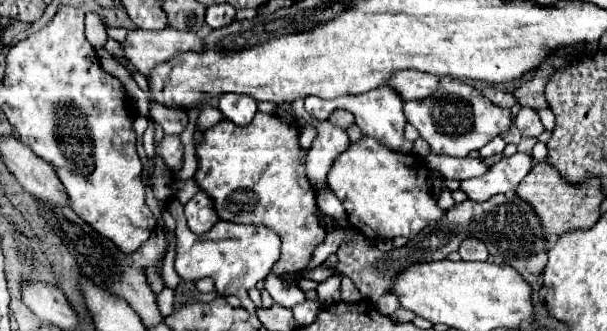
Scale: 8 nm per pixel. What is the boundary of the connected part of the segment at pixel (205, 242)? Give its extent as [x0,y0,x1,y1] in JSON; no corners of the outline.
[167,199,281,311]

